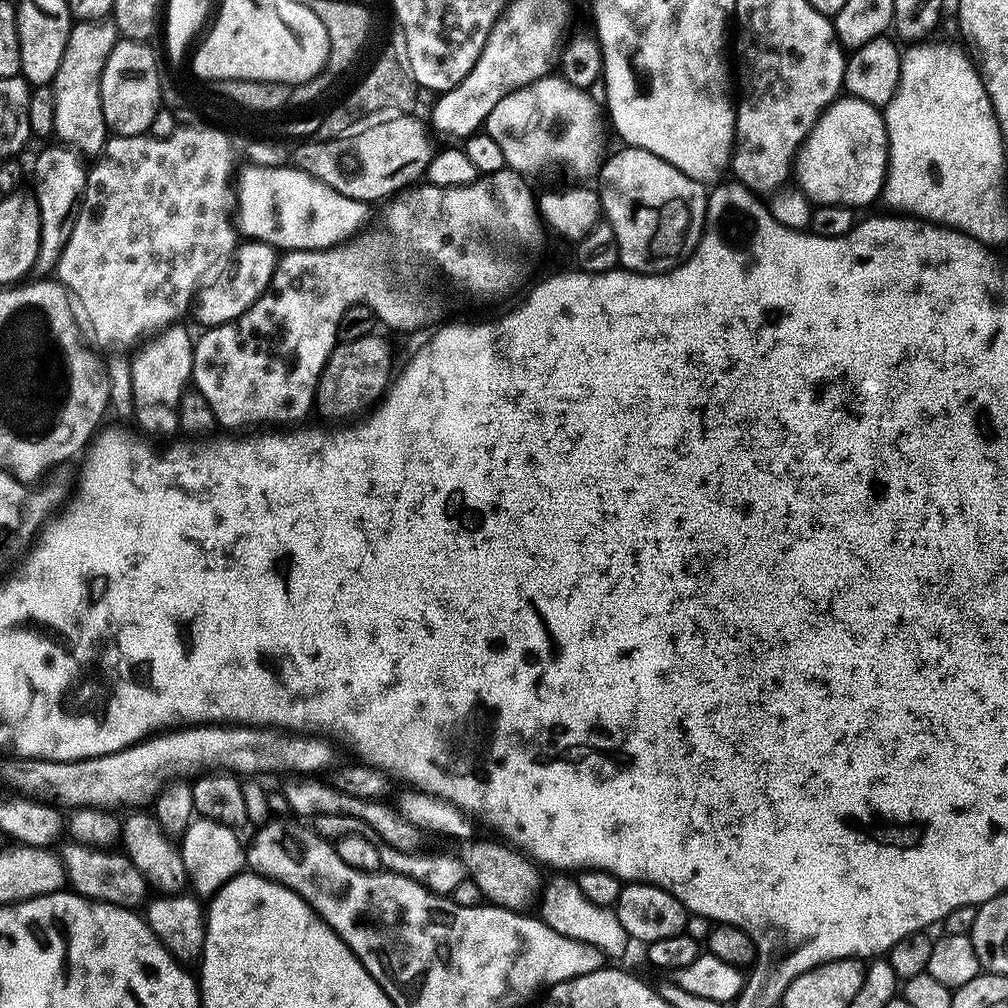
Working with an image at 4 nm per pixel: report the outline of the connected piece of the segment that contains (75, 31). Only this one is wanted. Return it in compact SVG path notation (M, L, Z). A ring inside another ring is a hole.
M111 19L82 20L73 23L70 38L66 42L66 54L62 54L58 74L50 85L54 94L55 135L61 136L64 139L61 141L65 145L71 146L85 157L92 155L95 157L103 153L104 142L110 135L110 129L105 124L102 114L100 87L106 58L110 58L116 43L118 43L118 29Z

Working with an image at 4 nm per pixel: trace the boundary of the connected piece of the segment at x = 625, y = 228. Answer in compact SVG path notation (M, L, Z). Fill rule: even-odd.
M631 146L621 149L621 152L614 153L609 160L608 157L605 159L598 172L598 199L603 219L614 230L614 238L618 238L619 267L629 273L668 272L687 260L698 246L700 236L704 233L704 220L708 217L708 192L701 181L682 174L682 170L646 150Z

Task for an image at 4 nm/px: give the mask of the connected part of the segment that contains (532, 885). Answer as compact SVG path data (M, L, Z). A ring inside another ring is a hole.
M465 839L459 846L458 859L464 867L467 879L476 883L482 890L485 901L498 908L513 910L528 910L532 903L539 901L542 896L542 884L537 865L523 852L501 842L499 839L476 840Z

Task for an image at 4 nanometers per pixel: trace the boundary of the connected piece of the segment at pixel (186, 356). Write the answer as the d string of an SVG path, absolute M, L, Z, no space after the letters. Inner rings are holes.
M168 326L157 331L151 337L153 340L137 356L131 357L132 403L144 411L140 416L140 424L145 428L145 433L168 432L172 427L177 427L178 416L174 409L192 378L194 336L186 329L176 327L180 326Z

